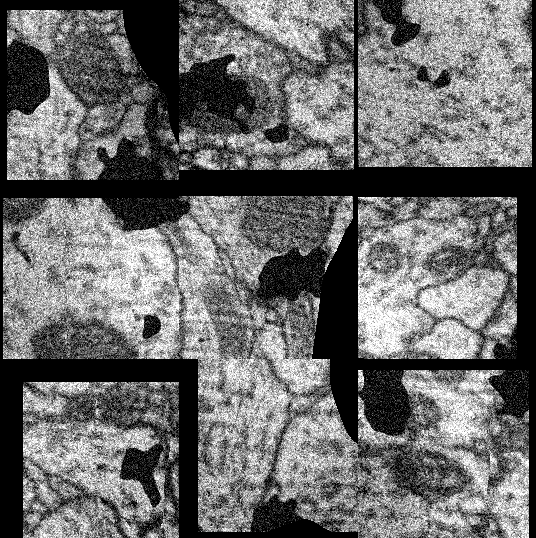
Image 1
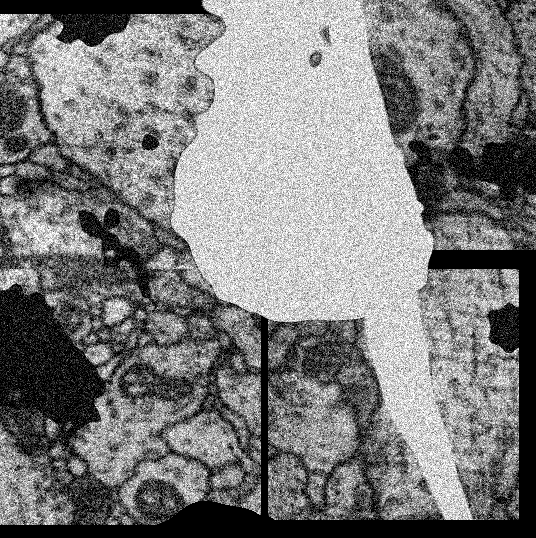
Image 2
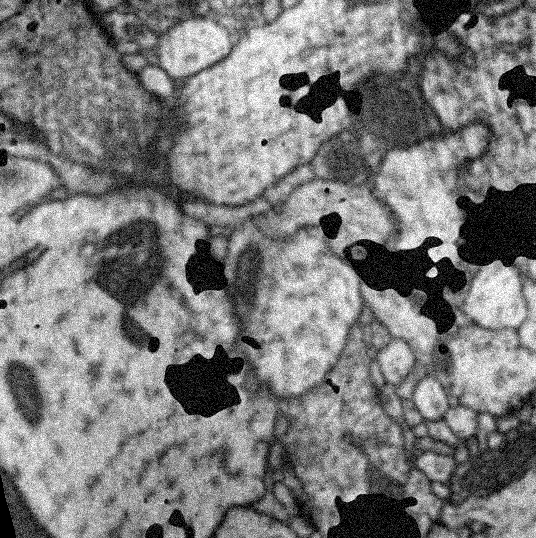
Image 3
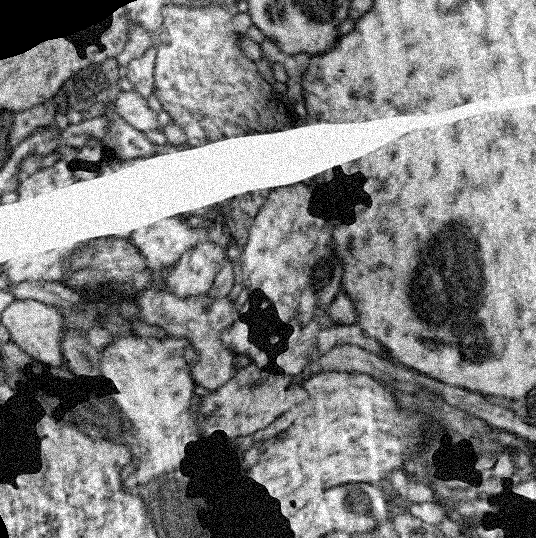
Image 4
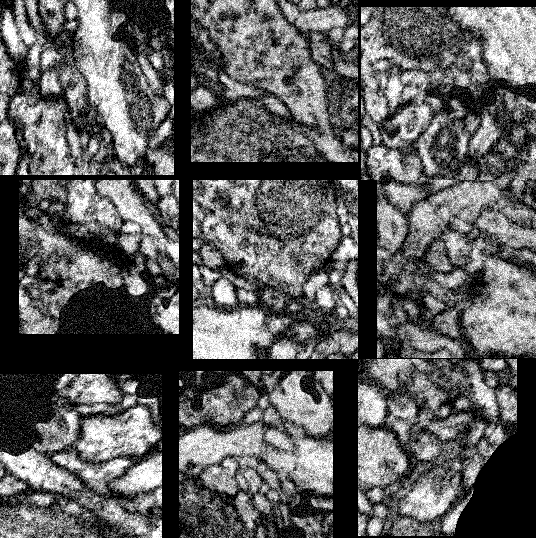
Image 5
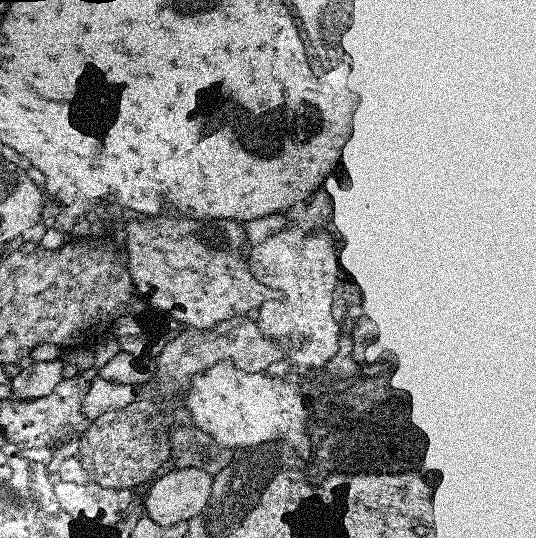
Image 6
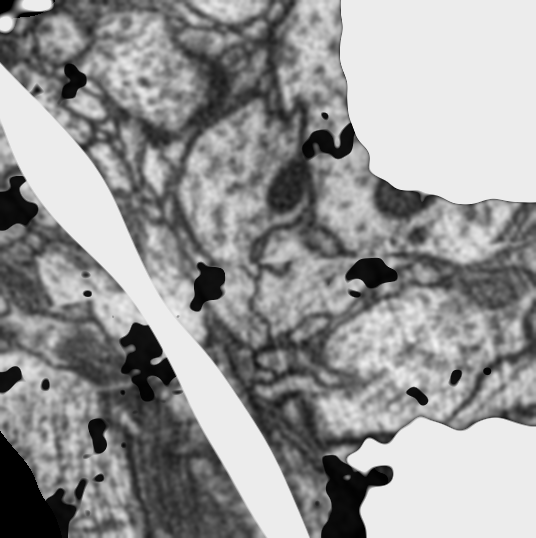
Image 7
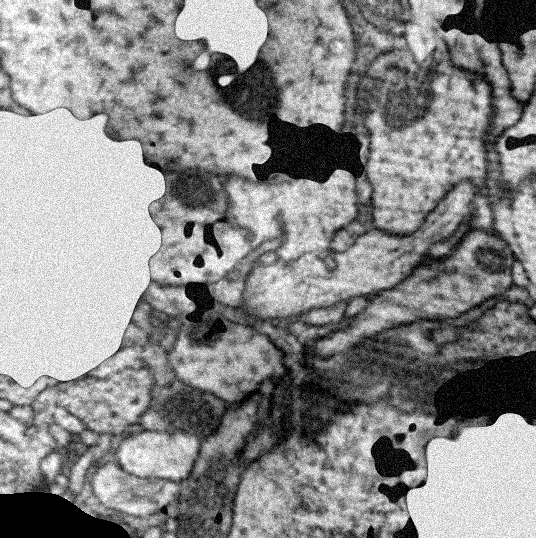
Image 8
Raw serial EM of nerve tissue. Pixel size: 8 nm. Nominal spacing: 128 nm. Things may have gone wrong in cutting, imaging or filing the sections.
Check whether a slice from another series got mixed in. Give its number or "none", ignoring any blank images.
5

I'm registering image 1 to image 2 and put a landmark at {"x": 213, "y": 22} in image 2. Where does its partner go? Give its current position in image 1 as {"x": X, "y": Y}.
{"x": 488, "y": 32}

